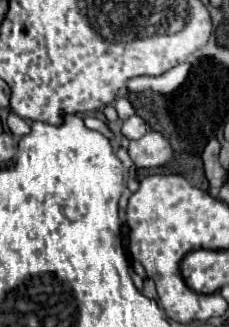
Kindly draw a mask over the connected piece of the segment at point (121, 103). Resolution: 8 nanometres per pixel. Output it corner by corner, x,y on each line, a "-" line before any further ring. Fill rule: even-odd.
116,98
114,108
116,108
116,112
118,112
120,120
126,120
126,118
130,118
130,116
134,114
134,106
130,104
130,100
128,100
128,98

